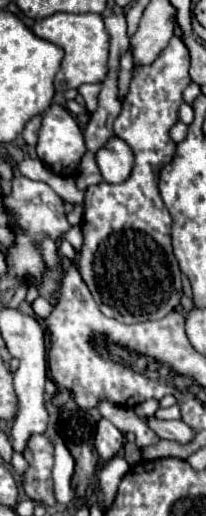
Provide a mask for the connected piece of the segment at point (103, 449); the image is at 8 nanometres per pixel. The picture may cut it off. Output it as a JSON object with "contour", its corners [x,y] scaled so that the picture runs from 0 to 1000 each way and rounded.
{"contour":[[[495,810],[466,826],[466,872],[495,895],[553,888],[602,864],[602,841],[515,810]]]}

